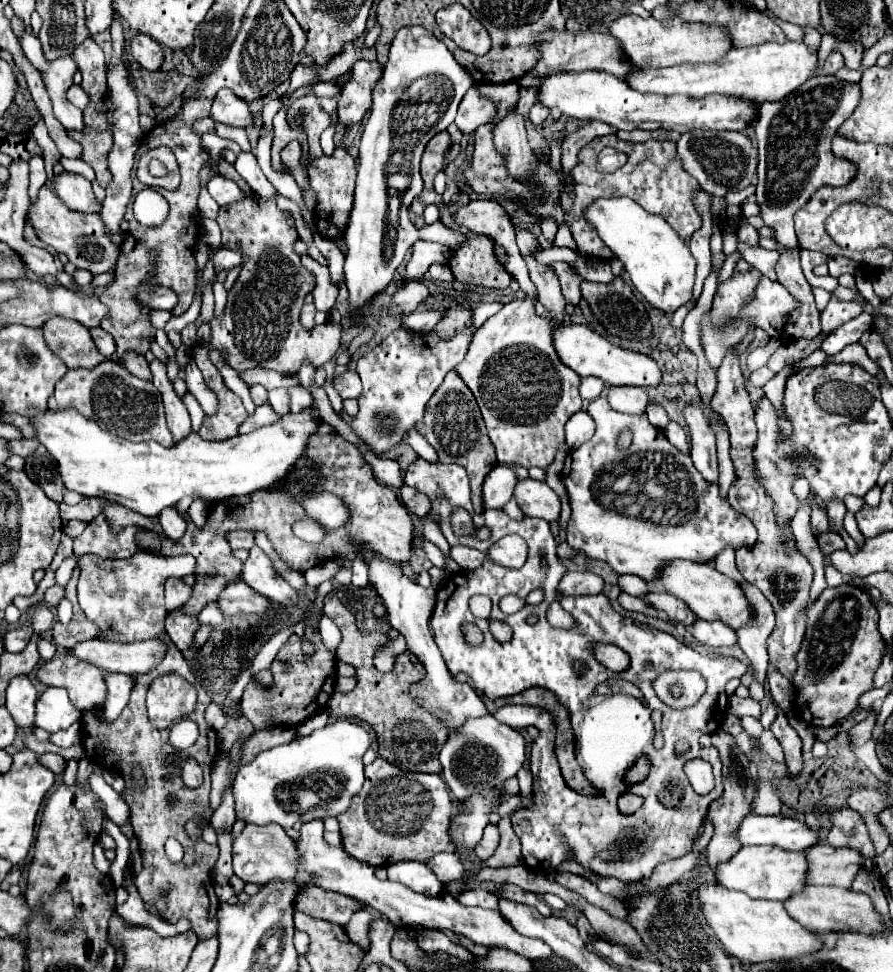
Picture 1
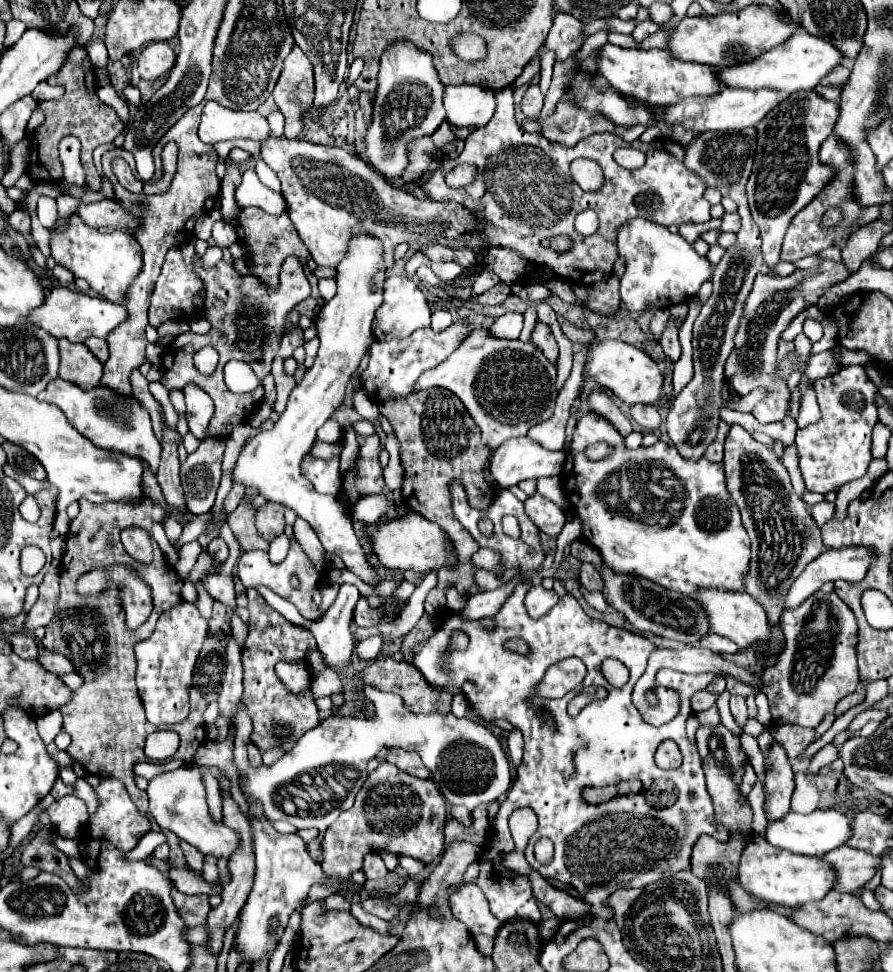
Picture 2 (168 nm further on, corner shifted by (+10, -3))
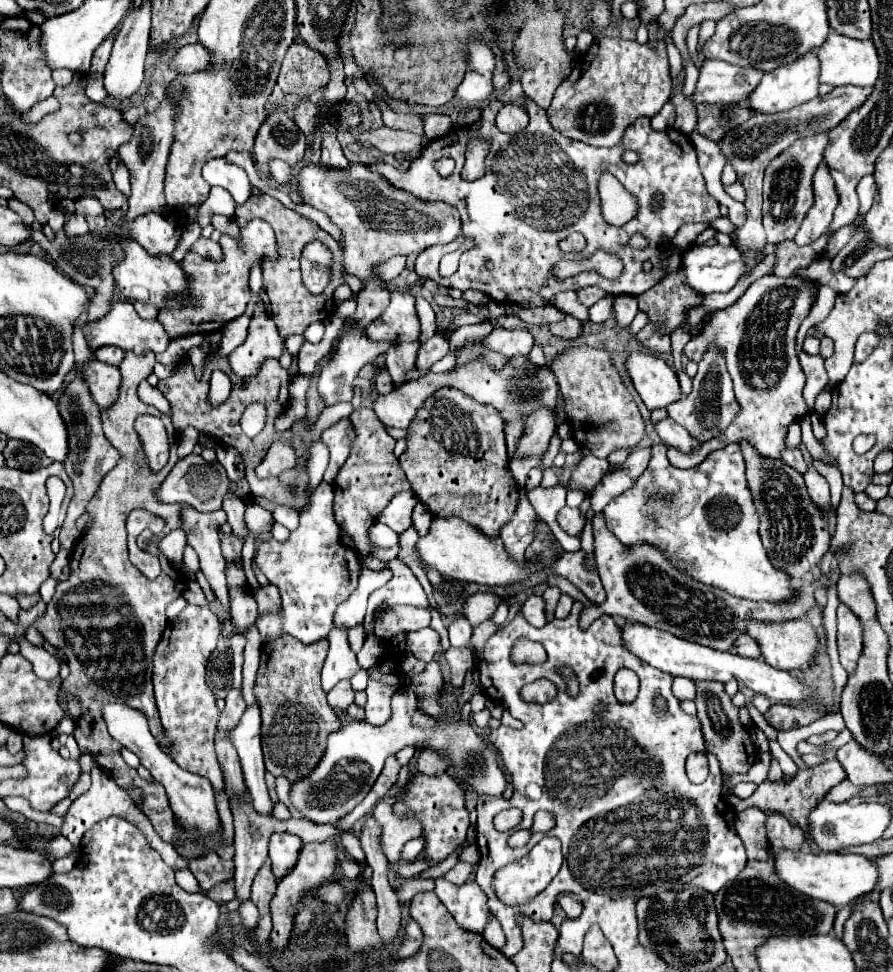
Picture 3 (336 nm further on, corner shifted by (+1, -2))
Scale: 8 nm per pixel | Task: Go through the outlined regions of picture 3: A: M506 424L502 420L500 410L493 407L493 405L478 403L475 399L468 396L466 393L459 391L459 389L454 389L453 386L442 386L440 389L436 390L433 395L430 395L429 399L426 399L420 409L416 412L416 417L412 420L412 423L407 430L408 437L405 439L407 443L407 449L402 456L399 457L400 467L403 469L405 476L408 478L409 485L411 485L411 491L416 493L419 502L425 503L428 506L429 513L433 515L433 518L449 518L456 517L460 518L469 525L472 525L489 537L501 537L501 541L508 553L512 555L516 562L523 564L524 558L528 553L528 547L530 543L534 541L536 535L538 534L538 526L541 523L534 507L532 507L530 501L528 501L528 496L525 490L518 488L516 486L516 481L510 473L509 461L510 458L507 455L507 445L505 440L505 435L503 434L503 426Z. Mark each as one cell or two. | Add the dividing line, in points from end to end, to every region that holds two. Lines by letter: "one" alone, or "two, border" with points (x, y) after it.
A: two, border (519, 489), (515, 510), (510, 519), (499, 530), (499, 535)

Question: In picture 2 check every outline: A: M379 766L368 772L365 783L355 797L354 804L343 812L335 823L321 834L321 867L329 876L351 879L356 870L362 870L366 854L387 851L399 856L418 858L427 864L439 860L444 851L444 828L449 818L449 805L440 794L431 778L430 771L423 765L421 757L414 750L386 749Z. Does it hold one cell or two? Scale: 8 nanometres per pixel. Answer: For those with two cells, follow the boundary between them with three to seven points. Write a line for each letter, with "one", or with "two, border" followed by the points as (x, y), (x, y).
A: two, border (382, 760), (393, 763), (402, 771), (416, 777), (430, 778)

